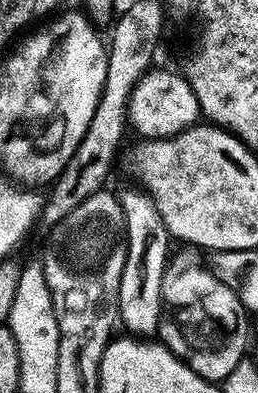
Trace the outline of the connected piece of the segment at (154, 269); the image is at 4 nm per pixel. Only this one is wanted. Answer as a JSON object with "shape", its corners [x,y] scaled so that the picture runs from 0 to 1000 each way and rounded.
{"shape":[[[543,483],[519,489],[465,491],[469,532],[484,547],[484,621],[500,631],[492,636],[492,656],[477,677],[477,697],[461,707],[461,738],[453,740],[453,802],[465,822],[484,824],[484,835],[504,858],[516,860],[593,860],[612,852],[624,832],[624,712],[636,707],[655,662],[655,621],[663,623],[663,603],[647,575],[632,575],[632,555],[616,545],[616,534],[601,534],[585,501],[562,496]]]}

